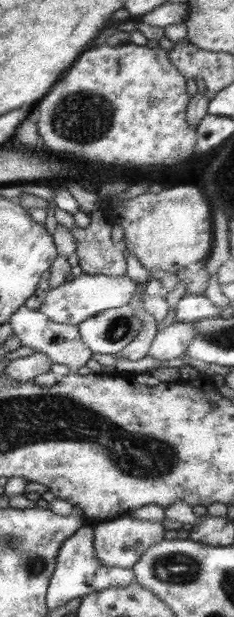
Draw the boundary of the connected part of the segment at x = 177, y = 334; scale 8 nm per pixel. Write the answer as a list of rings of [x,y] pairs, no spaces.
[[[174,321],[167,327],[158,328],[150,347],[148,347],[146,356],[170,364],[177,362],[188,350],[194,335],[193,323]]]

